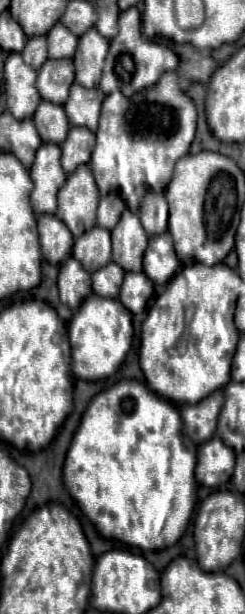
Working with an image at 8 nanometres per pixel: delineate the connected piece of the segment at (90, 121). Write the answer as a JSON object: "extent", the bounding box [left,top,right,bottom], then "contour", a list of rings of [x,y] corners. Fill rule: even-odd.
{"extent":[63,84,101,132],"contour":[[[73,84],[69,100],[65,102],[63,108],[67,112],[71,126],[85,126],[91,132],[95,132],[99,122],[99,108],[101,108],[101,98],[95,88],[87,90],[79,84]]]}

